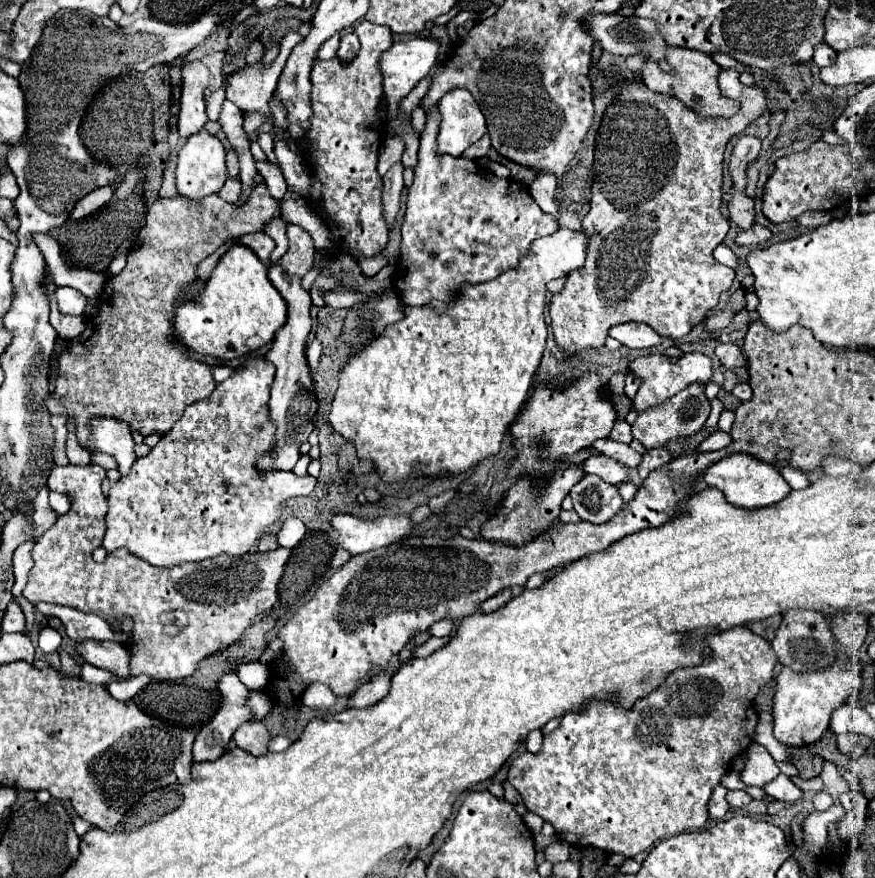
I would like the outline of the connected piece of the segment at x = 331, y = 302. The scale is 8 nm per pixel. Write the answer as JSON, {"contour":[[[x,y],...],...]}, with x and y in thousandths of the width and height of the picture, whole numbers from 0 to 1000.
{"contour":[[[365,328],[368,333],[368,338],[371,347],[377,349],[383,352],[400,351],[407,347],[407,343],[411,341],[411,336],[370,336],[369,328]]]}

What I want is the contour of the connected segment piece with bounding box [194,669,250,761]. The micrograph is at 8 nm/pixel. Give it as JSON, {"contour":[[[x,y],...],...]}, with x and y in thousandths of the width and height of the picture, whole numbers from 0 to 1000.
{"contour":[[[263,762],[263,764],[258,764],[258,769],[254,769],[254,773],[249,776],[249,787],[254,792],[254,801],[251,801],[247,814],[242,817],[242,821],[238,821],[226,833],[226,837],[224,837],[224,844],[222,844],[222,867],[245,867],[245,864],[251,864],[258,858],[258,849],[265,842],[267,833],[279,821],[286,819],[286,808],[279,805],[279,798],[281,798],[286,787],[274,778],[270,762]]]}

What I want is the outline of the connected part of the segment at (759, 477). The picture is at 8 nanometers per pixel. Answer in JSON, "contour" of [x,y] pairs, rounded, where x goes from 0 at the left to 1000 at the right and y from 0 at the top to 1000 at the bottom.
{"contour":[[[846,516],[843,518],[830,518],[830,523],[814,527],[807,534],[807,541],[802,541],[802,546],[807,552],[823,557],[837,575],[843,575],[850,580],[866,580],[866,577],[885,575],[885,573],[894,571],[905,559],[903,552],[891,541],[887,530],[862,523],[859,518],[846,518]]]}

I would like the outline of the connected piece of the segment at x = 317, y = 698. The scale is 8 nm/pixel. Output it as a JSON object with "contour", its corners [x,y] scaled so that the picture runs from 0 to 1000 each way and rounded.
{"contour":[[[357,778],[345,792],[345,801],[350,805],[357,805],[357,808],[366,808],[366,805],[368,808],[379,808],[384,803],[384,794],[373,780]]]}

